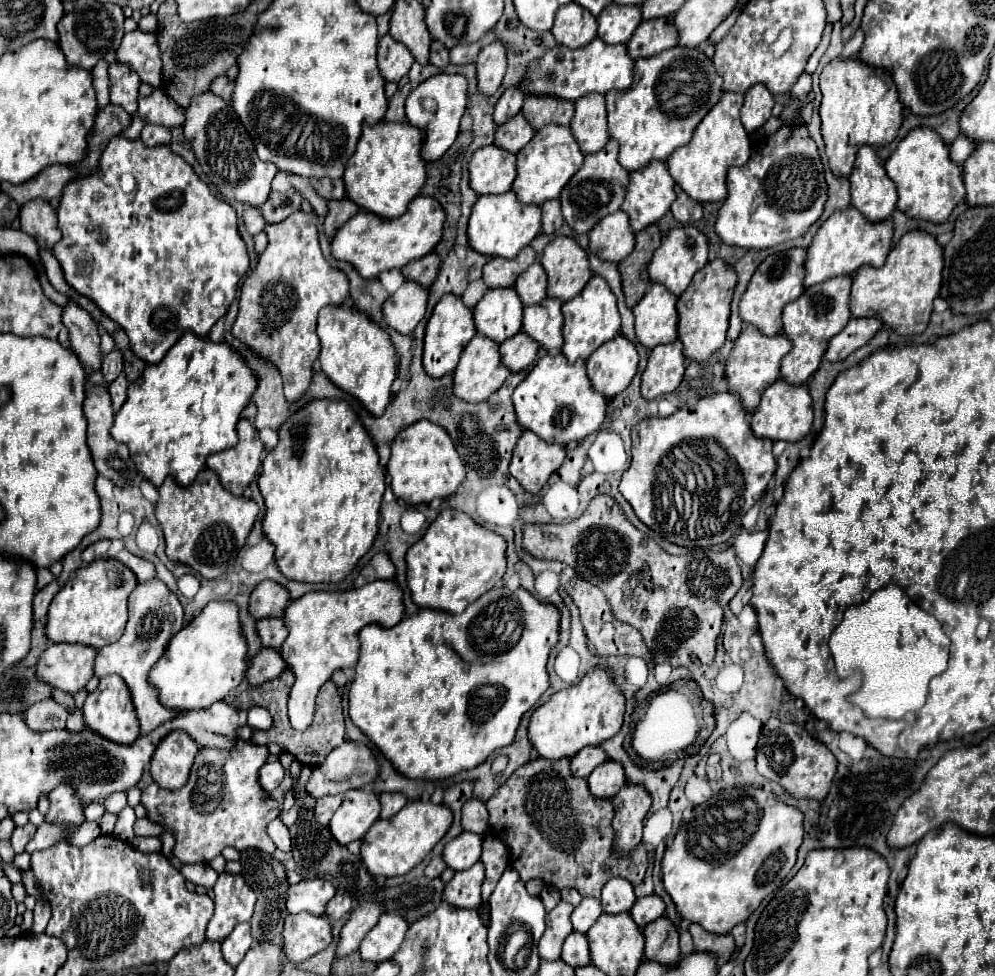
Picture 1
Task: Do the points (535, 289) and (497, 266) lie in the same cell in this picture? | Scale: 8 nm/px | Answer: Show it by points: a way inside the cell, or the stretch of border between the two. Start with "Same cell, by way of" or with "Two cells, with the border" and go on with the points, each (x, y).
Two cells, with the border (513, 287), (518, 275), (526, 271), (532, 263), (538, 260)

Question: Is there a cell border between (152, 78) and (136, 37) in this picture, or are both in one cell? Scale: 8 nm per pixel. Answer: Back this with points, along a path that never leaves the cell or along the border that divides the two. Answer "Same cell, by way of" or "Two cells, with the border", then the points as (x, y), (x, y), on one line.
Same cell, by way of (147, 75), (127, 49)

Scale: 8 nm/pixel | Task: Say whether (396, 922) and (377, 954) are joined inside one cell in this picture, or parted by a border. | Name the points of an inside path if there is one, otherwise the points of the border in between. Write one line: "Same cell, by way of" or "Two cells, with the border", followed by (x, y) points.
Same cell, by way of (382, 938), (380, 956)

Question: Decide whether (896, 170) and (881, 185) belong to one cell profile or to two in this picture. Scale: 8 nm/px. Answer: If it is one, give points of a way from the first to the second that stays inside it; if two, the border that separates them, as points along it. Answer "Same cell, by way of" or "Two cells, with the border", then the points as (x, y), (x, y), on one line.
Two cells, with the border (884, 162), (883, 166), (885, 167), (886, 175), (894, 182), (894, 185), (896, 185), (896, 191), (898, 194), (896, 203), (897, 208)

